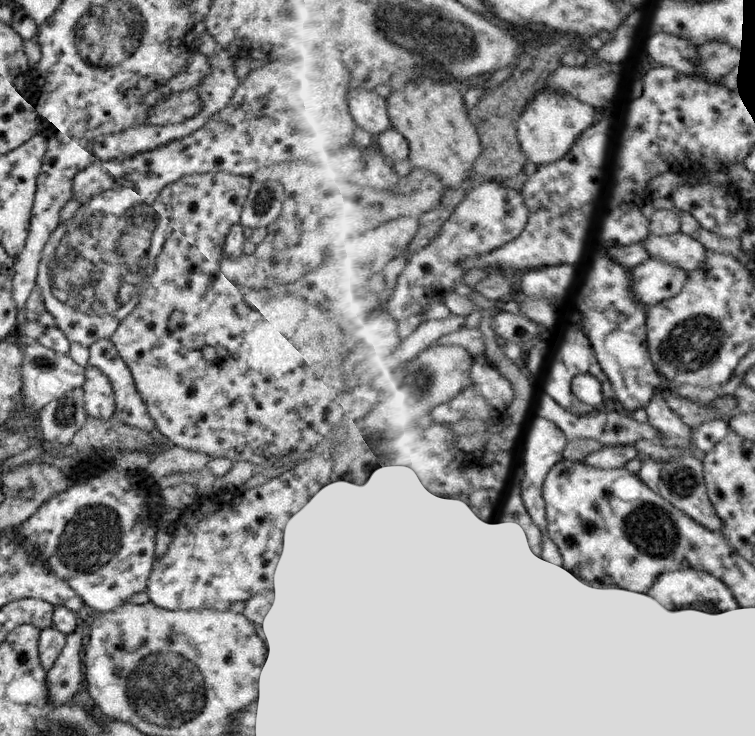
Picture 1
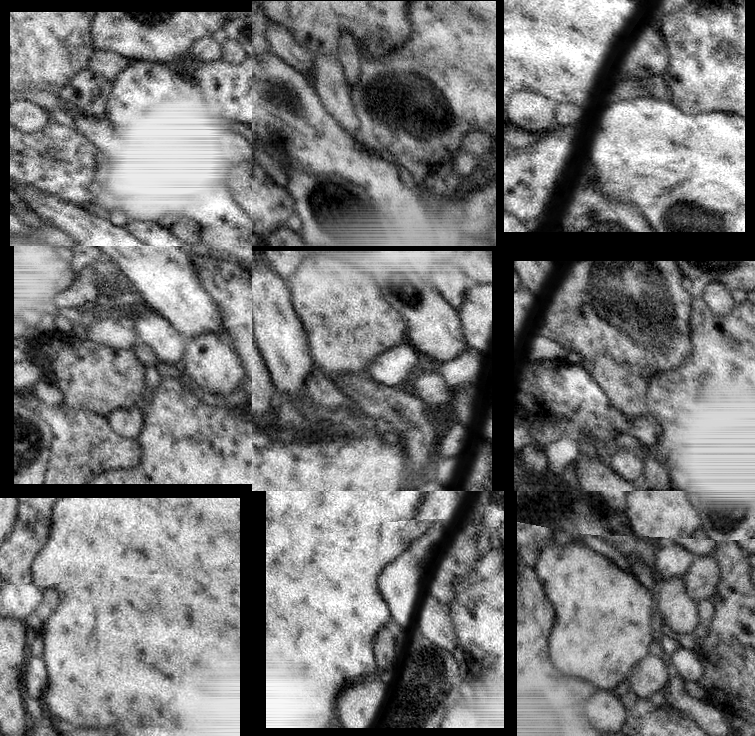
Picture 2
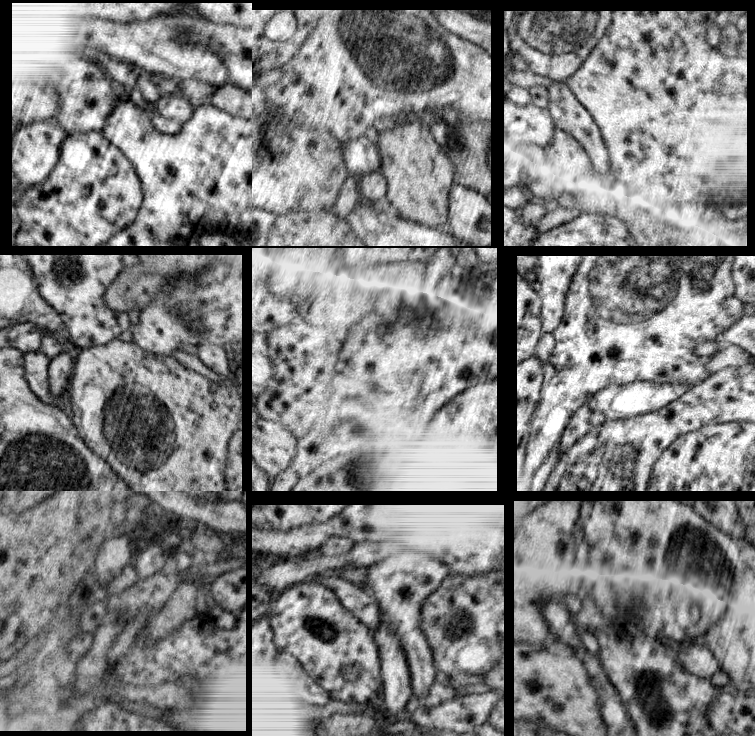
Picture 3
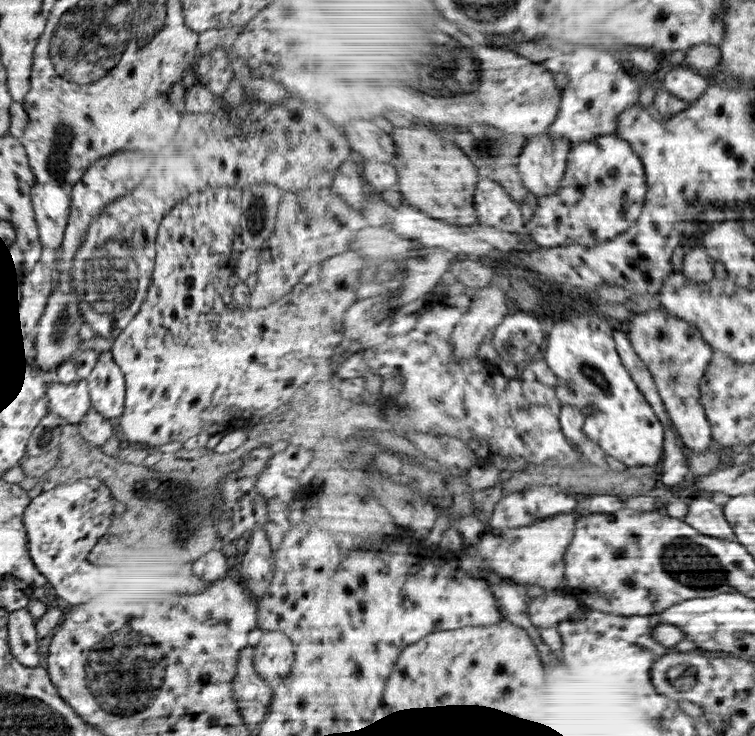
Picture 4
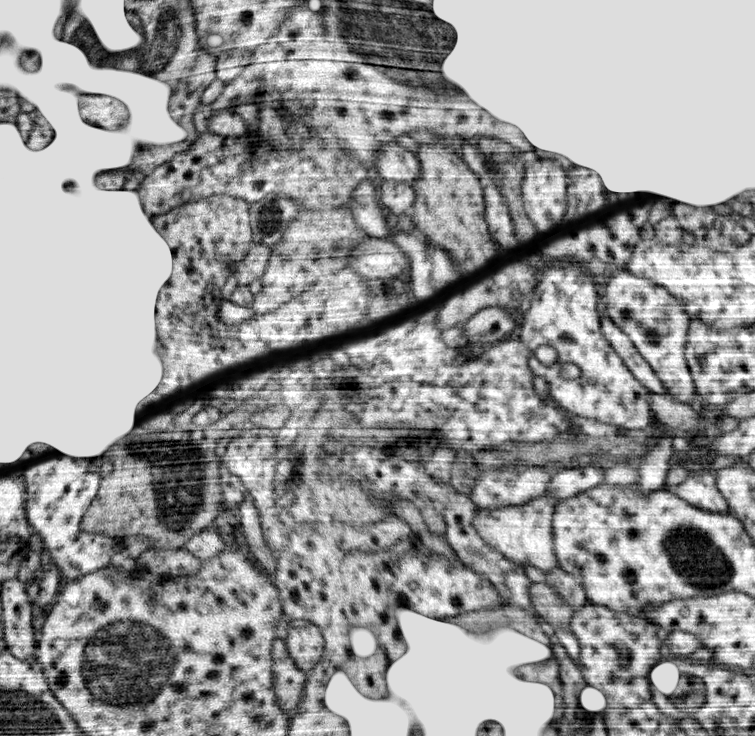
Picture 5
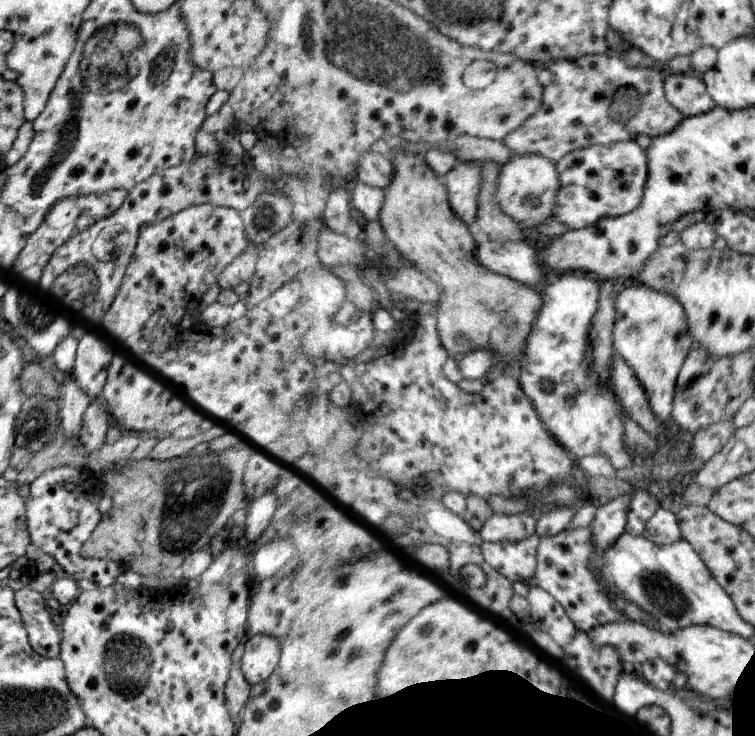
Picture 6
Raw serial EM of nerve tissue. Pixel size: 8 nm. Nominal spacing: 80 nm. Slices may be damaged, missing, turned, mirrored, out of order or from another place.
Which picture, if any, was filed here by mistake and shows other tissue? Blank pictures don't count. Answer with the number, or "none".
2

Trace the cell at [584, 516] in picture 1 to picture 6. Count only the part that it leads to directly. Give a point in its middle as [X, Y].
[673, 584]

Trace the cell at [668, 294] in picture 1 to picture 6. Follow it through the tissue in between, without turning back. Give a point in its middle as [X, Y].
[652, 331]

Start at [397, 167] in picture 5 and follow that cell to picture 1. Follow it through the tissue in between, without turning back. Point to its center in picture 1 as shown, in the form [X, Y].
[371, 111]

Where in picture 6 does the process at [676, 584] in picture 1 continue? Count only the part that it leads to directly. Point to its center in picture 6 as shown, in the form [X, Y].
[717, 664]

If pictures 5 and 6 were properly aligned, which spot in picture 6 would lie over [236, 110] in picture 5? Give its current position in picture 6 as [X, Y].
[232, 124]

